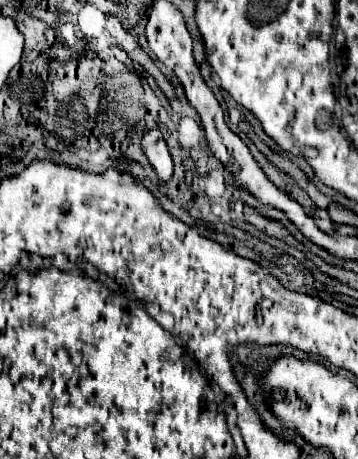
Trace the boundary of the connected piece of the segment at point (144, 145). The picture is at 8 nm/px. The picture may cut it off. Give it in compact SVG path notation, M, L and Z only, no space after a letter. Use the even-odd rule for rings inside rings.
M156 128L146 130L140 138L140 148L142 148L142 154L146 156L150 168L156 172L158 180L168 182L174 172L174 162L172 162L172 156L168 152L168 146L166 146L160 130L156 130Z

